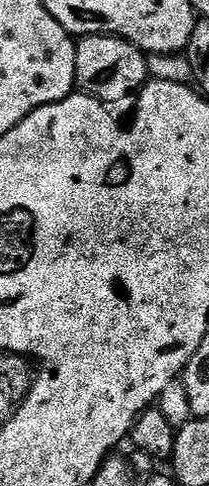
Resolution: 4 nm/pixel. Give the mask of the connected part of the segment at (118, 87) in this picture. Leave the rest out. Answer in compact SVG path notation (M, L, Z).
M93 33L77 41L75 51L76 88L96 101L104 101L113 107L116 101L125 101L134 96L146 81L150 80L145 62L147 54L138 45L132 45L126 37L112 33Z

